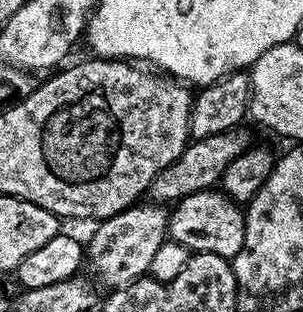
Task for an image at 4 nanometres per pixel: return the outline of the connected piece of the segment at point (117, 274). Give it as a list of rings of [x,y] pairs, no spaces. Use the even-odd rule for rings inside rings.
[[[155,201],[147,202],[128,207],[109,219],[99,220],[92,240],[87,240],[87,266],[92,266],[93,273],[105,283],[105,288],[124,287],[135,279],[145,278],[150,261],[154,261],[154,253],[158,253],[160,246],[166,242],[169,208]]]

